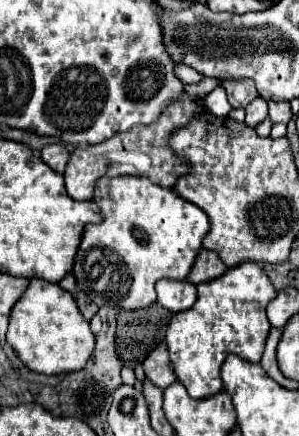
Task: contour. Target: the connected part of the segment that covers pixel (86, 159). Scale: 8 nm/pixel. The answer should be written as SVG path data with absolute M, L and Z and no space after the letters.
M184 94L176 104L168 106L162 114L160 120L154 120L148 126L132 128L132 132L122 132L120 136L112 136L112 140L104 140L100 144L92 146L78 146L68 162L68 168L64 172L66 178L66 192L74 200L92 200L94 198L94 186L96 180L102 176L146 176L154 184L162 188L174 188L176 180L190 170L188 162L180 158L170 146L168 146L168 136L176 128L184 128L192 118L202 116L206 110L200 100Z

